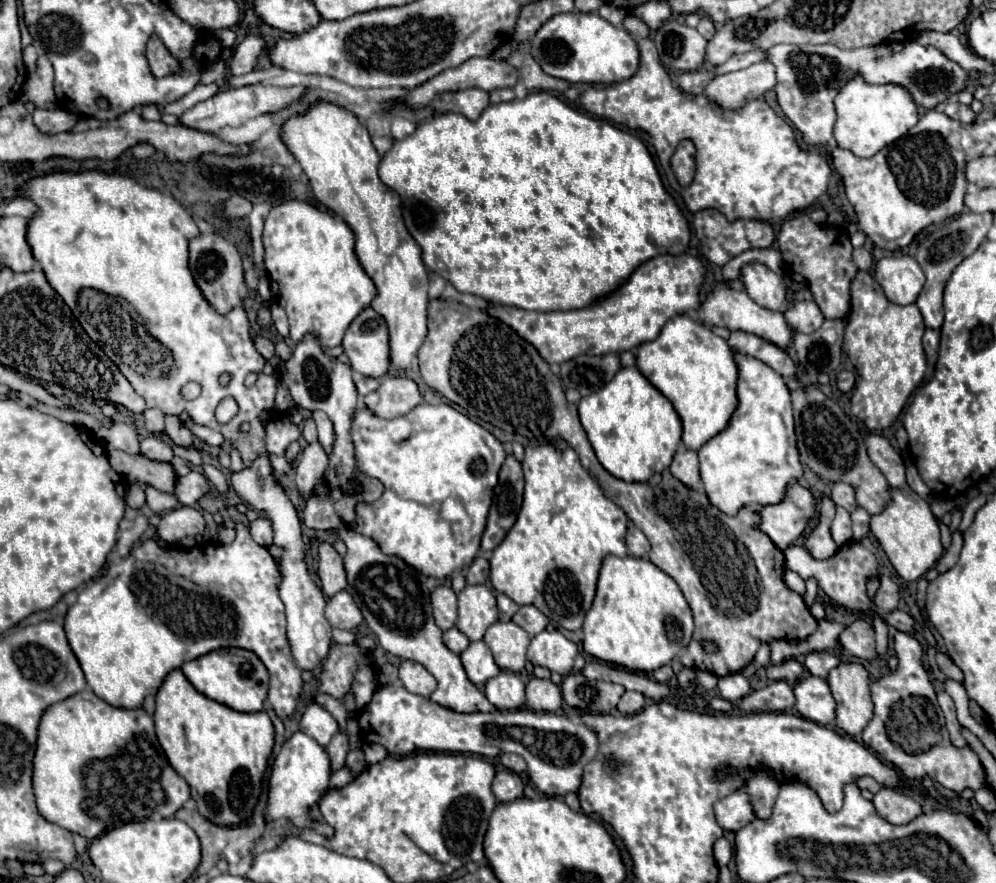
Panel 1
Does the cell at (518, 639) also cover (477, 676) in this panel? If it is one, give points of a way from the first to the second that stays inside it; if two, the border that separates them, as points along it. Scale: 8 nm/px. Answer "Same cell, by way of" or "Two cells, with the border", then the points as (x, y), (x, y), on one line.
Two cells, with the border (483, 639), (492, 651), (494, 660), (501, 670)

